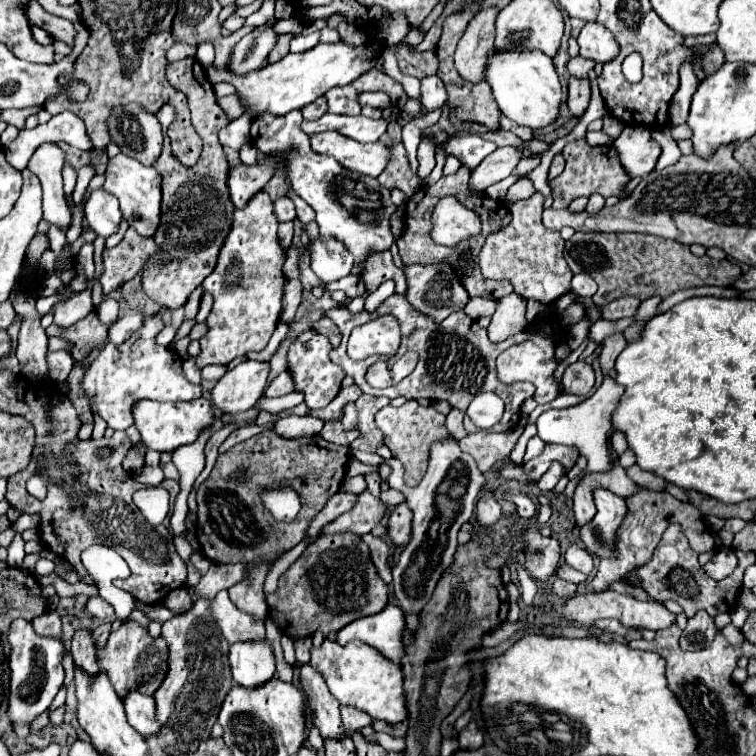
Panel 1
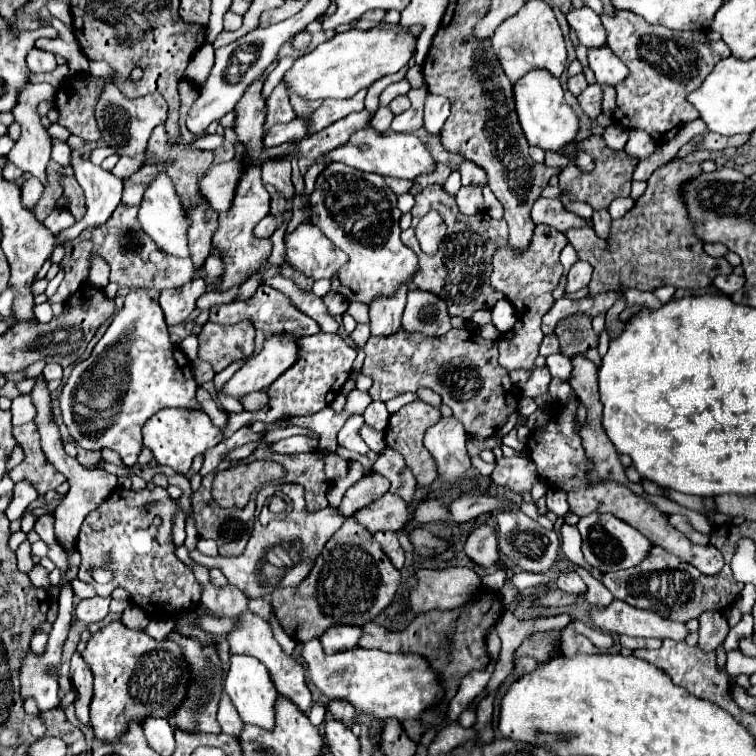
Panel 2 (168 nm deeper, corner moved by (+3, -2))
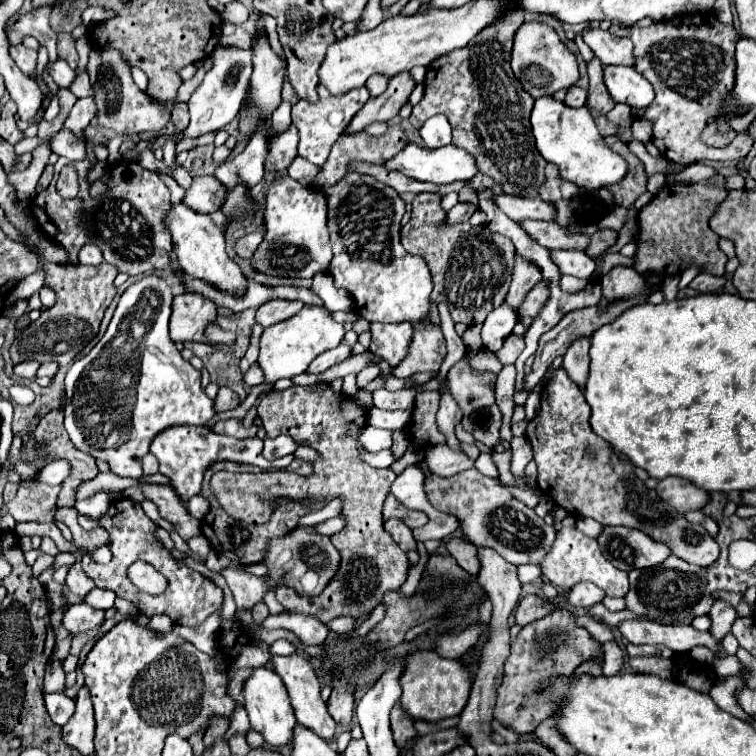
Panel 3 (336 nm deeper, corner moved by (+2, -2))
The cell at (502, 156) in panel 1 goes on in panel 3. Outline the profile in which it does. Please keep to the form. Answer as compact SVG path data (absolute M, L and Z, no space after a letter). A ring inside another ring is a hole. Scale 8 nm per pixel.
M458 203L456 207L452 207L452 209L446 213L444 223L446 223L446 225L464 223L464 221L468 221L468 219L472 217L472 213L474 213L474 211L476 211L476 207L474 207L474 205L470 205L470 203Z

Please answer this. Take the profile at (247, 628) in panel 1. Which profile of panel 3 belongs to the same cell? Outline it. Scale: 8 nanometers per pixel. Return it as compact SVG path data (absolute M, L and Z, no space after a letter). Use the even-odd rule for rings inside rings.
M298 653L296 655L290 655L290 657L272 657L272 663L276 667L274 671L282 677L282 681L286 685L286 689L288 689L288 695L290 695L292 707L296 711L298 723L302 723L304 727L312 729L324 741L330 741L336 735L336 721L328 713L326 701L322 701L322 697L320 697L322 687L320 687L320 681L316 677L316 671L314 671L312 663L304 655L298 655Z

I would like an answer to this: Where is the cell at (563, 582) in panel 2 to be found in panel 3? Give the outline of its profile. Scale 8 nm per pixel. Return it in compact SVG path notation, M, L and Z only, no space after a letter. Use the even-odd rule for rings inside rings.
M578 583L578 585L570 591L568 601L570 601L574 607L590 609L590 607L594 607L596 603L602 603L604 597L606 597L604 591L600 591L600 587L596 587L594 583Z

